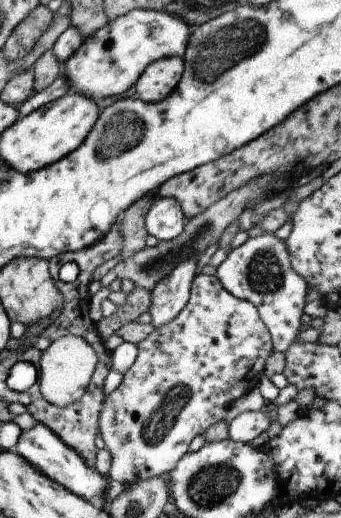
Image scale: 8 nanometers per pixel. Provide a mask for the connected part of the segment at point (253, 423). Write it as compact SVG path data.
M266 410L247 411L238 414L229 425L229 438L248 444L268 430L273 418Z

